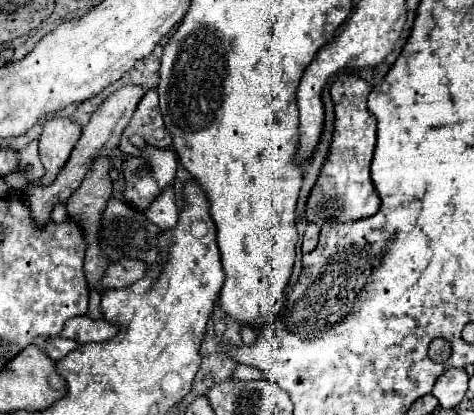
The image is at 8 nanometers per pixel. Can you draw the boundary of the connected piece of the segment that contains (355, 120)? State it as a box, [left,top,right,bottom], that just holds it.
[306,72,380,226]

